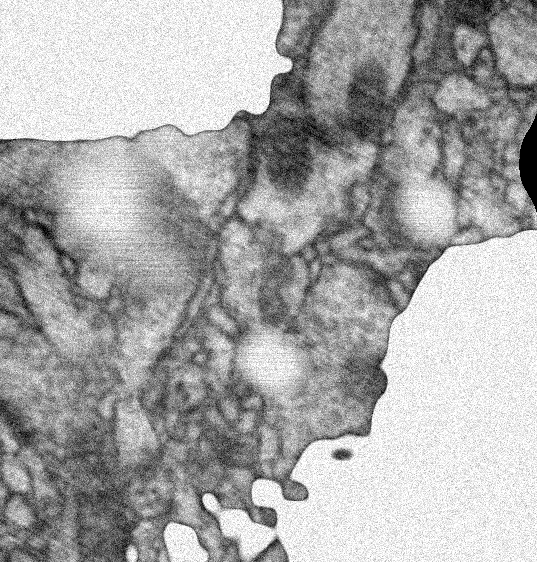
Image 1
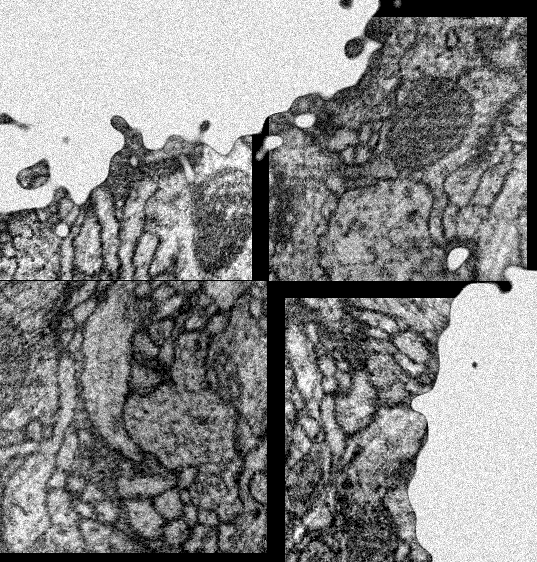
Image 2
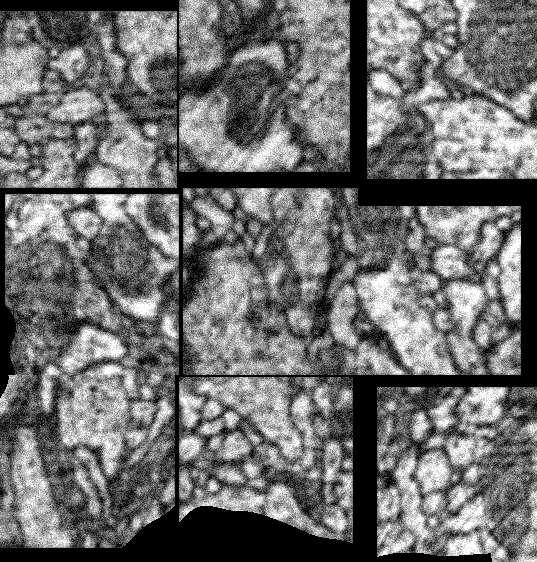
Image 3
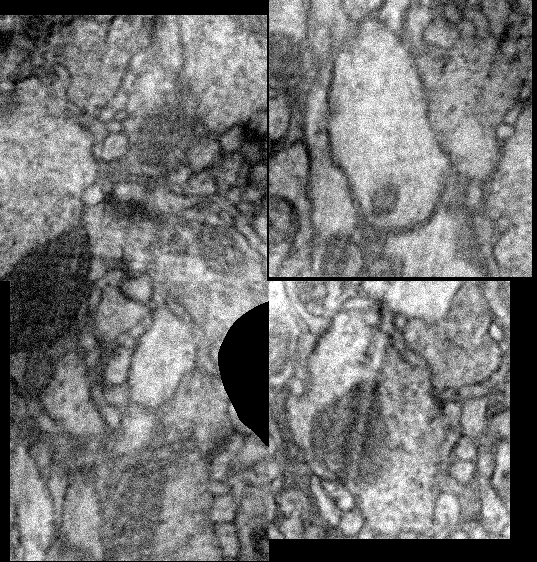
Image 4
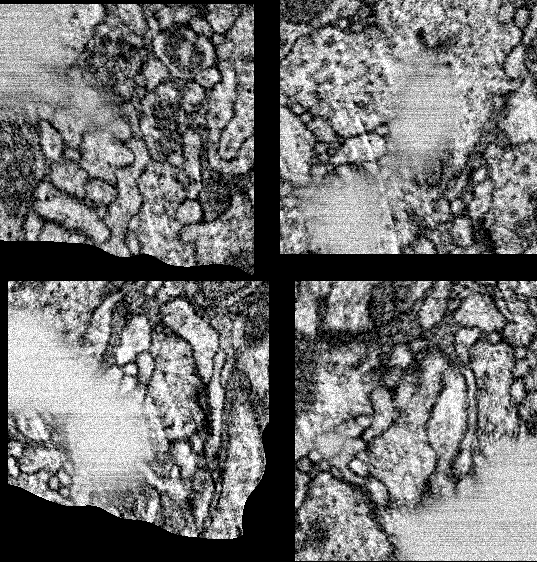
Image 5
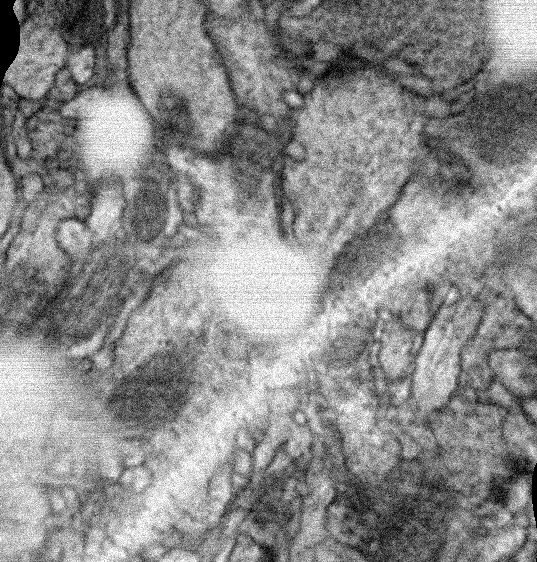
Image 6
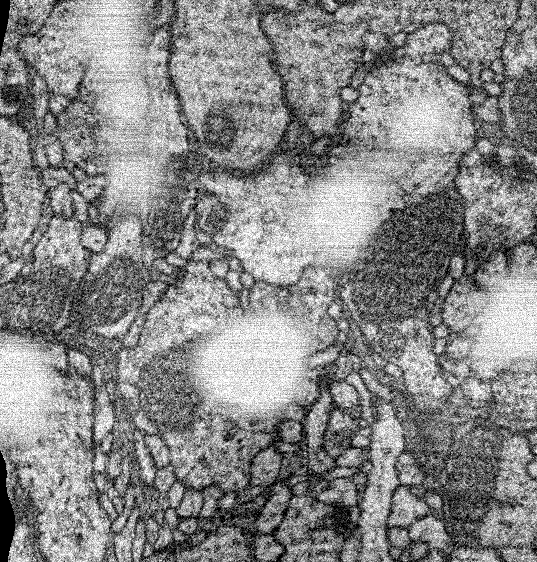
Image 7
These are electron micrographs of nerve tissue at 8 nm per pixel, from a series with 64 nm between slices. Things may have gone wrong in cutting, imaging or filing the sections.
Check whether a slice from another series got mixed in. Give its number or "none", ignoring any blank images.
none

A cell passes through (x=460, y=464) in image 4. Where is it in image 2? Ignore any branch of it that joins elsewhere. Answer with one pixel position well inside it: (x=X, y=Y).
(x=298, y=531)

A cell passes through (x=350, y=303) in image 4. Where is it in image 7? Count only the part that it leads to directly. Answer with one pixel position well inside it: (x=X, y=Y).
(x=204, y=253)

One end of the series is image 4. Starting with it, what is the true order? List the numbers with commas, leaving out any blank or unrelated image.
4, 7, 6, 1, 3, 5, 2

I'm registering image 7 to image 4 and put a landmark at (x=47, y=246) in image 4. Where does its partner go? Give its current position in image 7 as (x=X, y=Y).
(x=415, y=209)

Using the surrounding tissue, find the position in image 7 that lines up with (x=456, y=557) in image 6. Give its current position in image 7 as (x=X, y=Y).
(x=510, y=481)

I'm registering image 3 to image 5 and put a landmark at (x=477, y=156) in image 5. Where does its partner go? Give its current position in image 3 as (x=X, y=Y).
(x=335, y=199)

